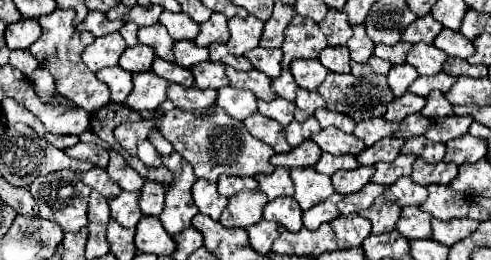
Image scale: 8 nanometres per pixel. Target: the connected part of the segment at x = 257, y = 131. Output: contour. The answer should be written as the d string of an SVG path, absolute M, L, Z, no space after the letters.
M255 113L253 117L247 117L247 119L243 121L243 125L245 125L245 129L249 129L249 133L251 133L253 137L257 137L259 141L271 145L271 147L275 149L275 153L287 153L287 151L291 149L291 147L287 145L287 141L285 141L283 127L281 127L277 121L267 119L267 117Z

